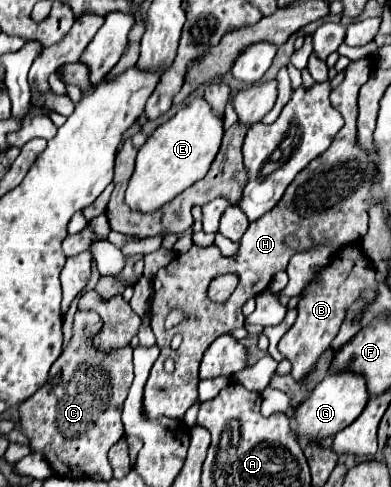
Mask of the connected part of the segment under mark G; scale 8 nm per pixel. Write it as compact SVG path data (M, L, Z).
M330 371L322 383L316 385L316 389L310 393L310 397L296 407L296 431L302 445L306 445L310 439L324 439L328 435L336 435L344 427L348 427L366 407L368 403L368 389L364 377L360 373L352 371Z

